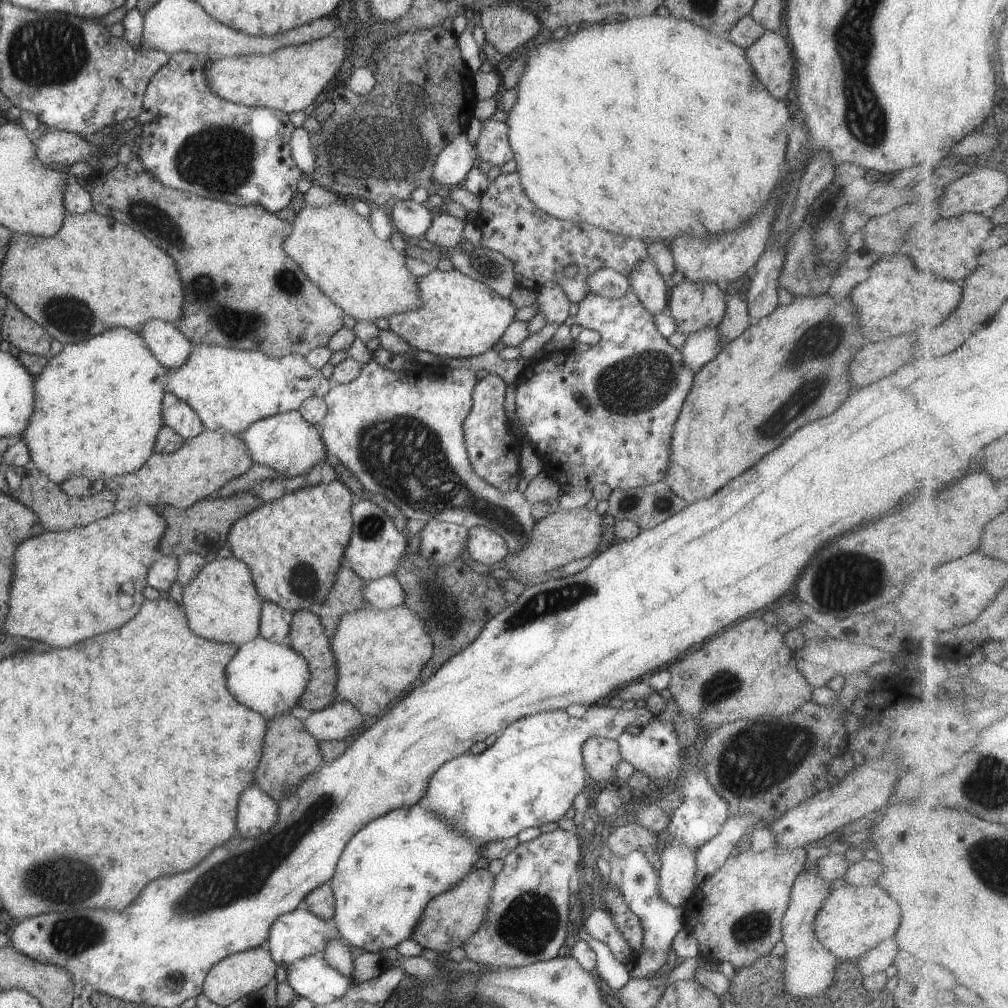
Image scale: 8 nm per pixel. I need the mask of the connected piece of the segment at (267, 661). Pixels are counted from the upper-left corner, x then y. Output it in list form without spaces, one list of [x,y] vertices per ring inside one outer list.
[[[259,635],[237,648],[224,670],[231,696],[266,720],[281,713],[289,714],[309,682],[308,662],[291,647],[265,640]]]

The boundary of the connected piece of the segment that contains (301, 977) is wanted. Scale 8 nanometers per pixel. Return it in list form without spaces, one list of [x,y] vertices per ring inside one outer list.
[[[307,955],[286,967],[286,983],[297,996],[305,997],[315,1005],[324,1005],[339,999],[350,985],[350,979],[331,968],[321,955]]]

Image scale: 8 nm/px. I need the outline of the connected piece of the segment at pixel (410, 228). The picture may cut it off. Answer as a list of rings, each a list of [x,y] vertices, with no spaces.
[[[411,199],[397,201],[387,211],[395,230],[403,237],[414,239],[423,238],[429,228],[432,215],[423,205]]]

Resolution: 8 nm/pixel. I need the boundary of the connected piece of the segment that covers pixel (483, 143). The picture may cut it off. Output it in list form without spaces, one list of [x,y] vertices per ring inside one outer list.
[[[491,117],[480,121],[480,133],[473,143],[476,162],[487,161],[491,166],[501,166],[514,158],[508,143],[508,126]]]

